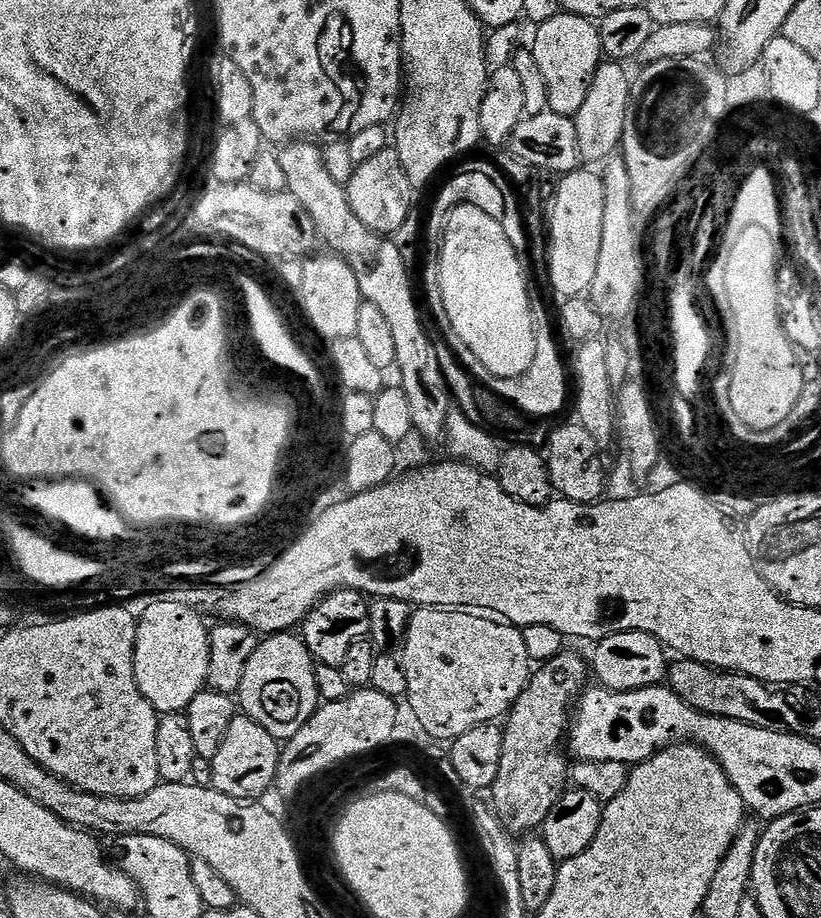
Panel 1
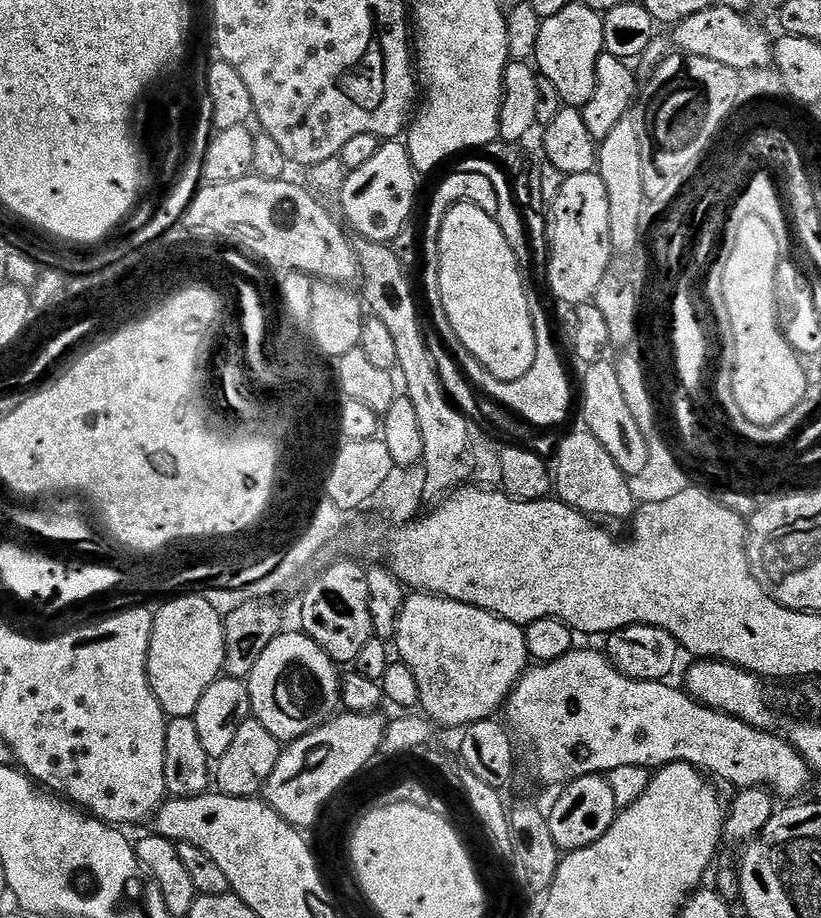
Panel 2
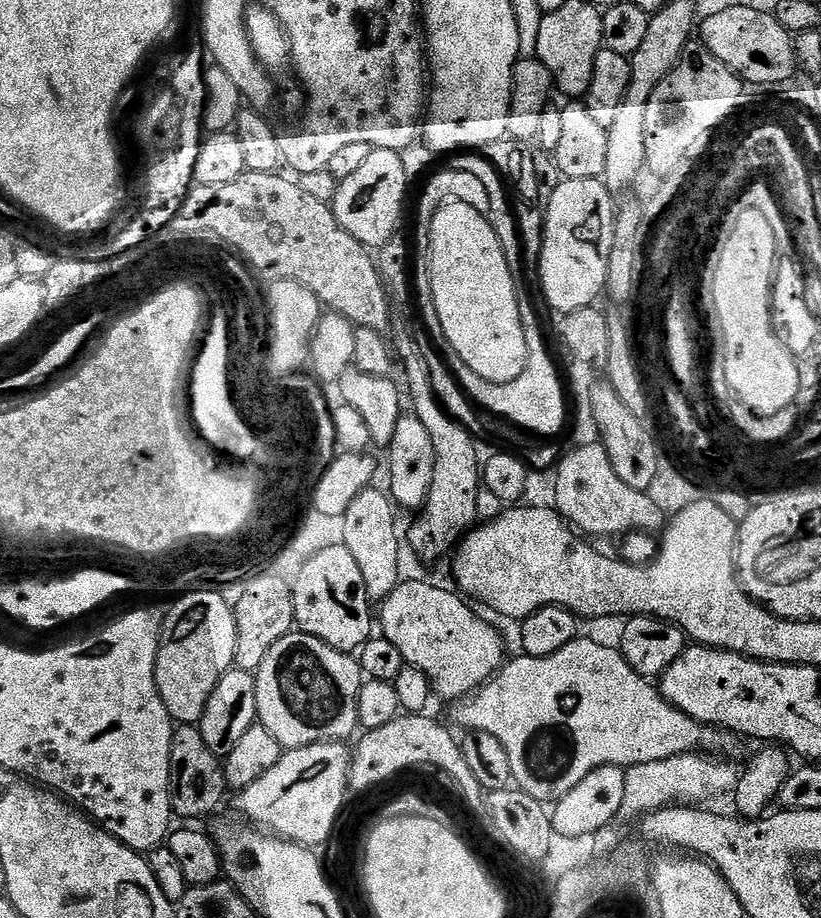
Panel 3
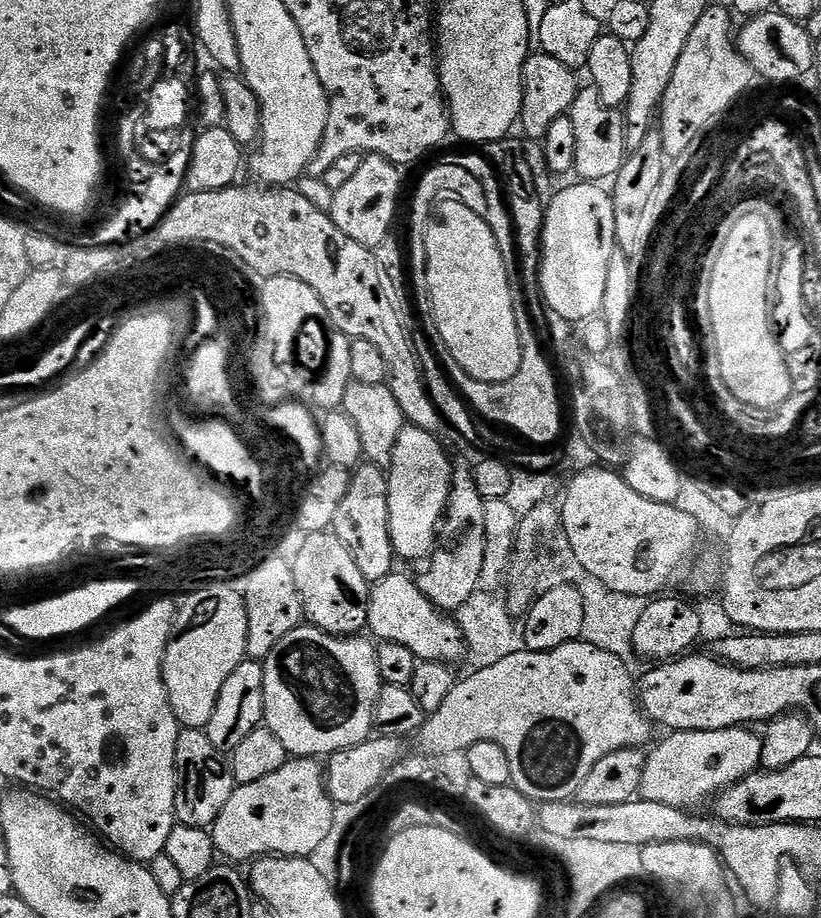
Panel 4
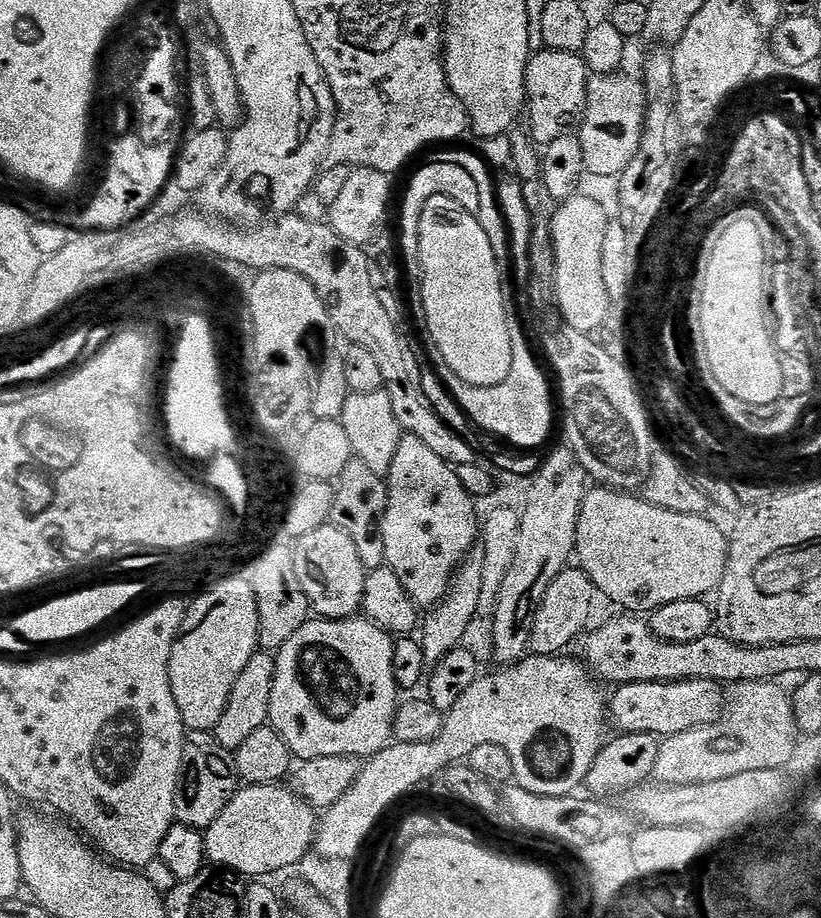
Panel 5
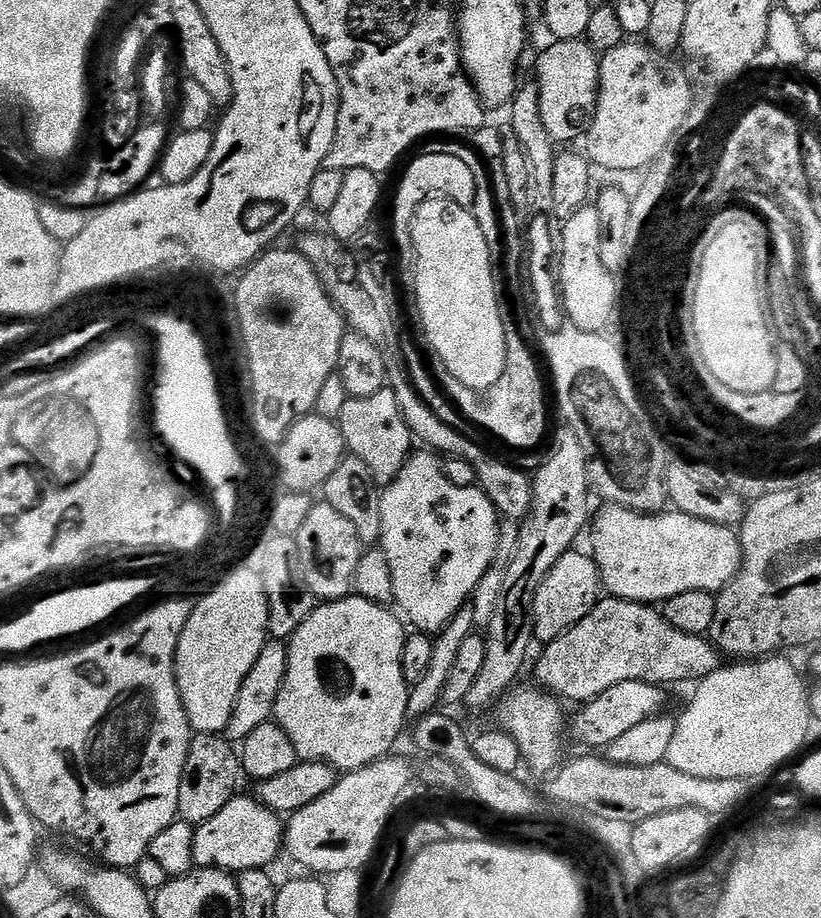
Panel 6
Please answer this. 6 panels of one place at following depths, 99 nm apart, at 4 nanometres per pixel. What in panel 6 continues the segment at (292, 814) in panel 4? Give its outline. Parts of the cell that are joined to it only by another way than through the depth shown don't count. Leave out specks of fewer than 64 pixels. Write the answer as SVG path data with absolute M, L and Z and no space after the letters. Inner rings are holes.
M243 794L233 796L210 822L199 825L194 834L194 865L196 868L221 868L239 874L255 868L267 869L282 852L285 825L277 813L257 799Z

